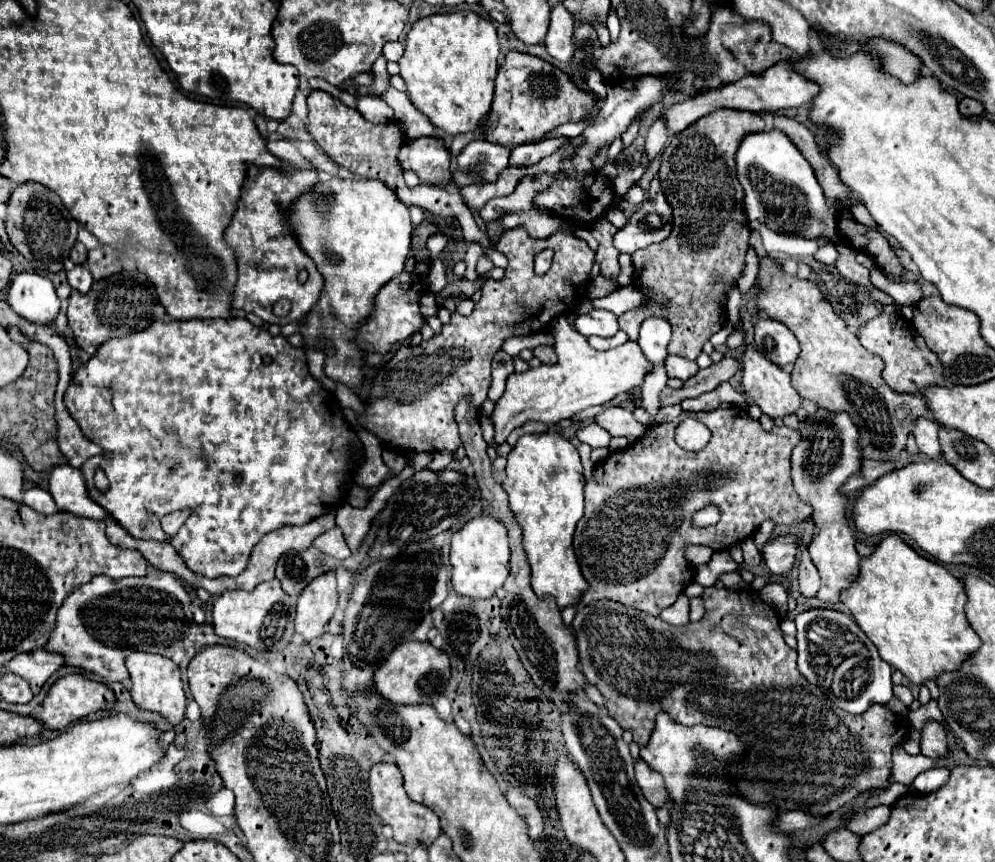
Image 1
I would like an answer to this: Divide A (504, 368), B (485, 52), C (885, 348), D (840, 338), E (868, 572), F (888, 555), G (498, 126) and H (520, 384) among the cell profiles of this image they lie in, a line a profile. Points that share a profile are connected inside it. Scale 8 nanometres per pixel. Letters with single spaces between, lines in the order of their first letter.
A
B
C
D
E F
G
H

